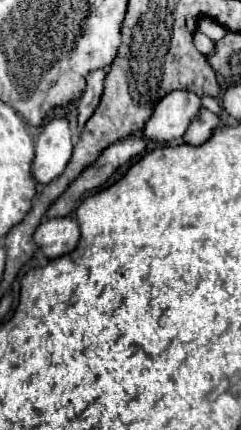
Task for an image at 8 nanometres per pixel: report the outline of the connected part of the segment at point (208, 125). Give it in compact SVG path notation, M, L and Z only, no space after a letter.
M200 108L198 118L194 118L194 120L190 122L190 126L188 126L186 134L184 134L184 142L186 142L186 144L192 144L192 146L204 144L204 142L212 136L212 130L214 130L218 124L220 124L220 118L218 118L214 112L210 112L210 110L206 110L206 108Z

